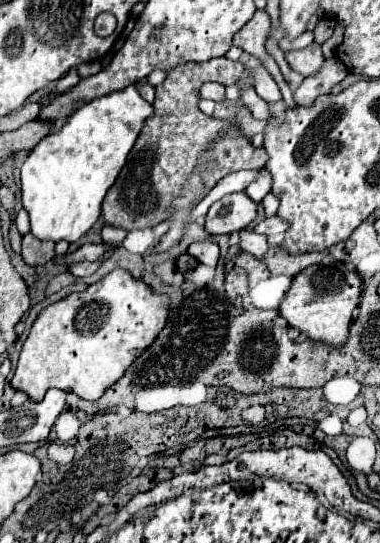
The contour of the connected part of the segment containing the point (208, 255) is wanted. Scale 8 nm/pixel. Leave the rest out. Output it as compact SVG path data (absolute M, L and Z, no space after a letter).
M199 241L199 243L191 243L187 253L191 257L195 257L199 263L203 265L209 265L209 267L215 267L217 265L217 259L219 259L219 247L217 243L213 241Z

